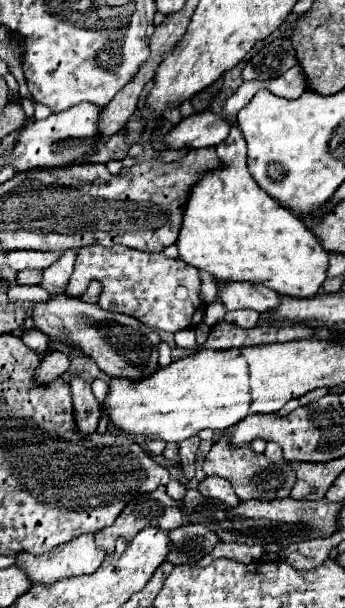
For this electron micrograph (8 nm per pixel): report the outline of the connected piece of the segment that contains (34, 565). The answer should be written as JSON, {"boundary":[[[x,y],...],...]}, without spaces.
{"boundary":[[[82,534],[42,556],[20,552],[16,564],[24,566],[36,584],[46,584],[70,576],[92,574],[100,568],[104,558],[106,552],[96,546],[94,534]]]}

